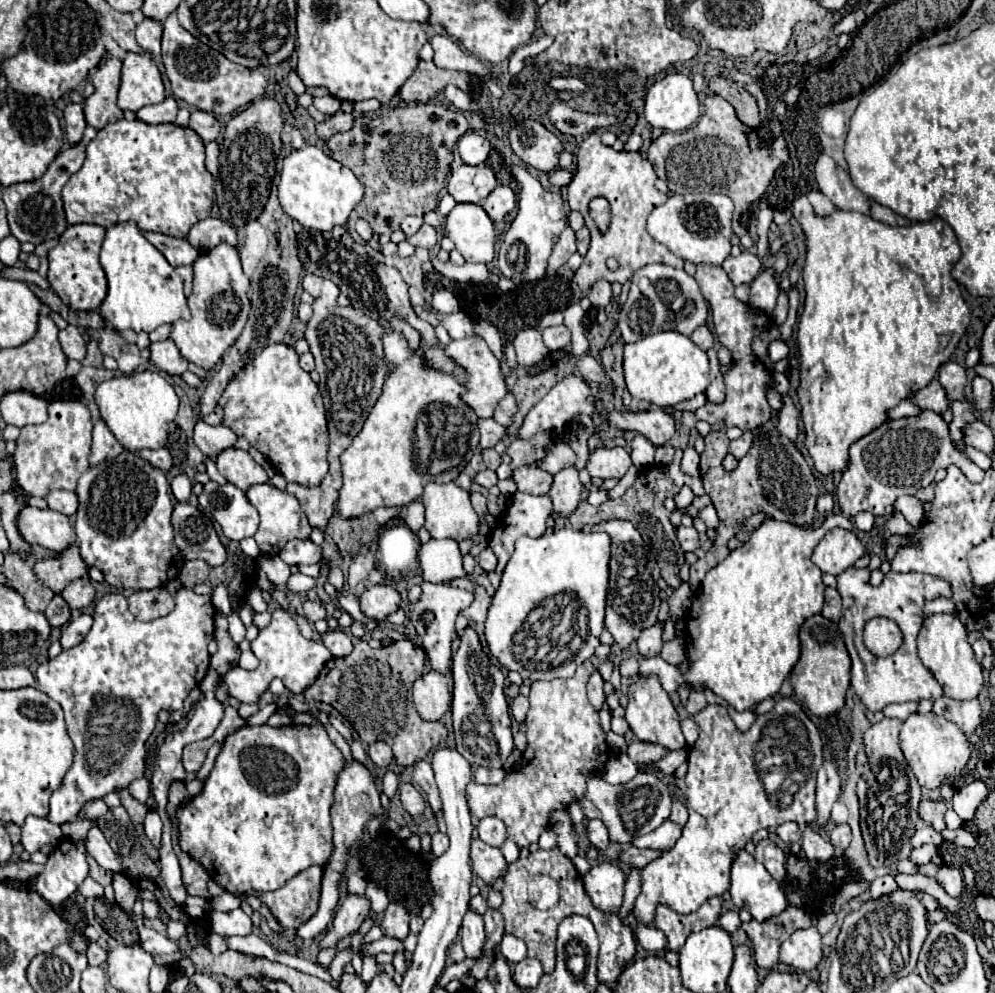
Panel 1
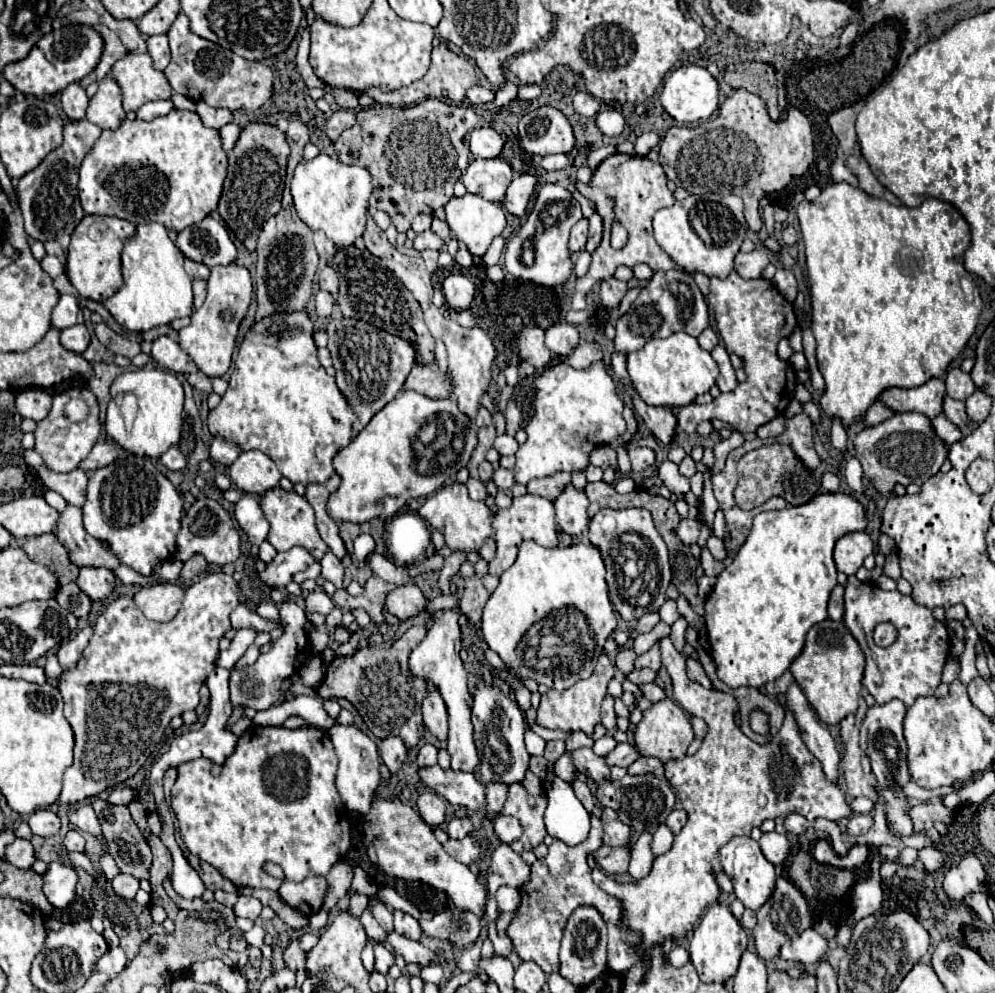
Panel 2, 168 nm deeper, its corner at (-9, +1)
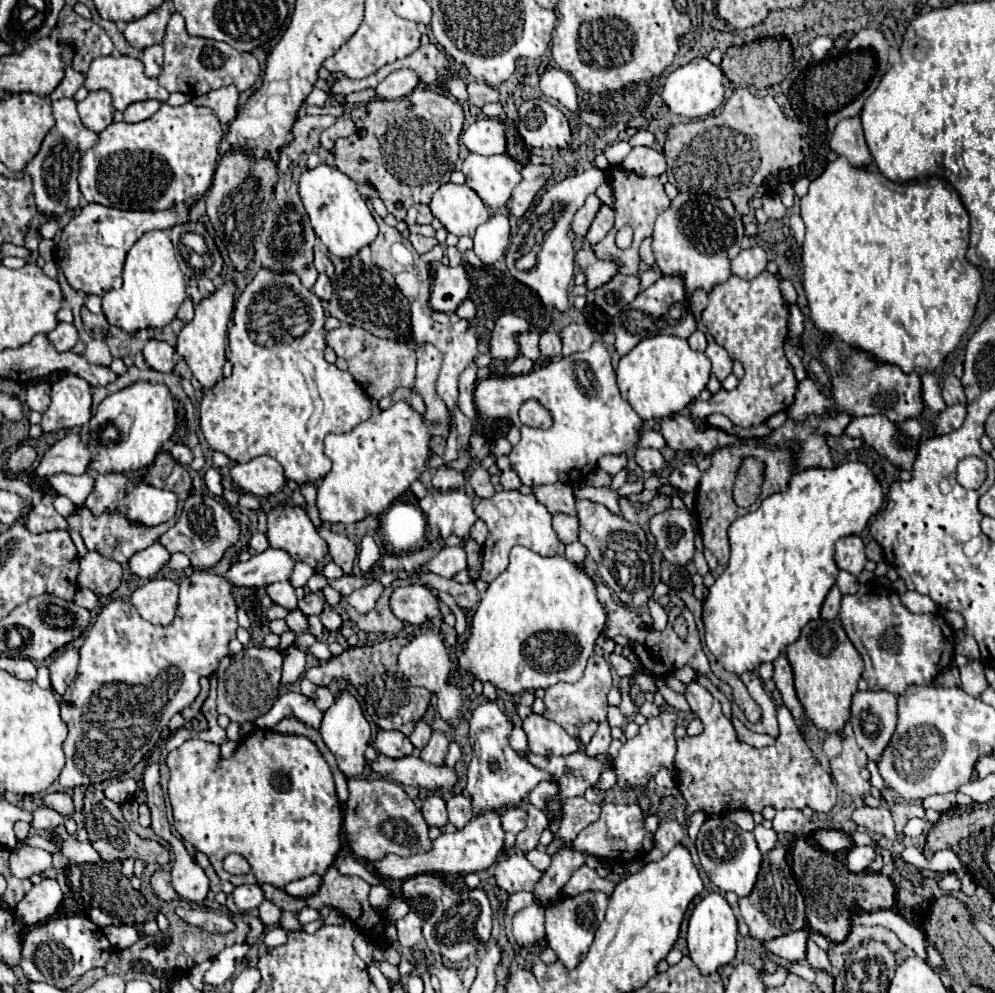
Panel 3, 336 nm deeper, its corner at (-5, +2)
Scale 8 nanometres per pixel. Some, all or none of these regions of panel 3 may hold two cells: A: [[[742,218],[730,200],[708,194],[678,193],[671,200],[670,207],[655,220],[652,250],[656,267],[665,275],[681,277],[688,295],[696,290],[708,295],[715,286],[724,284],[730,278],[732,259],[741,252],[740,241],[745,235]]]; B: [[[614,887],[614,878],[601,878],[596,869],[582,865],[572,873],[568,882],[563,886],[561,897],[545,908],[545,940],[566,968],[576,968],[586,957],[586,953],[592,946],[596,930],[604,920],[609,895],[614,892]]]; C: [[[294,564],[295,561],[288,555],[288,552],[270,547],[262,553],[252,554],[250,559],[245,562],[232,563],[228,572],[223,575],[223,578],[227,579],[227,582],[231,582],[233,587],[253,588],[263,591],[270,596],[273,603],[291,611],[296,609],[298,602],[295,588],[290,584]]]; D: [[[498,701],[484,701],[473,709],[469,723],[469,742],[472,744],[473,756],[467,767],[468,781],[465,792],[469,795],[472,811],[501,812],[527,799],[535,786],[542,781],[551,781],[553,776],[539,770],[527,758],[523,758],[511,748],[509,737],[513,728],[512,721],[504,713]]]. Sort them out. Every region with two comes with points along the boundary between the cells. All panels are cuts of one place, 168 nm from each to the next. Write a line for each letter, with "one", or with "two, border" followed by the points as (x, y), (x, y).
A: one
B: two, border (608, 895), (601, 890), (588, 890), (575, 895), (561, 897)
C: two, border (289, 581), (273, 581), (263, 591)
D: one

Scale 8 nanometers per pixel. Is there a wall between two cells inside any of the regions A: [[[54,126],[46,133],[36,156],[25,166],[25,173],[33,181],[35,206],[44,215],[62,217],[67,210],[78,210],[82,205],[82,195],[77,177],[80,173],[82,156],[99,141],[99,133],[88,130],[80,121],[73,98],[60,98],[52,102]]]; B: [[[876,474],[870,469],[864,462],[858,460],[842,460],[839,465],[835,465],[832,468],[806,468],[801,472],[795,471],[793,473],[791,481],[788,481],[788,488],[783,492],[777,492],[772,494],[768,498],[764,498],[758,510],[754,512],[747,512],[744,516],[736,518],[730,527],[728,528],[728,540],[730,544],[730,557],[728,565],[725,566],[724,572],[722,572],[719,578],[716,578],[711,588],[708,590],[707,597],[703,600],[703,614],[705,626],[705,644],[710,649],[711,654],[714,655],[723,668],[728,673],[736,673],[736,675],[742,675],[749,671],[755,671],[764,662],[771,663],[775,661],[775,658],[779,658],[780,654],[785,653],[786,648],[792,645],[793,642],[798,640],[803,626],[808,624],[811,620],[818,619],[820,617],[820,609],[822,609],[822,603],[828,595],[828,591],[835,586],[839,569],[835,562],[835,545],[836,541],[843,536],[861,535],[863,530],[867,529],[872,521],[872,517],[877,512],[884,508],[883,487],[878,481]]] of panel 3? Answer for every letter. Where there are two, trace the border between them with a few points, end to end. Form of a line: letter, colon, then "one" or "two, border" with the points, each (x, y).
A: one
B: one

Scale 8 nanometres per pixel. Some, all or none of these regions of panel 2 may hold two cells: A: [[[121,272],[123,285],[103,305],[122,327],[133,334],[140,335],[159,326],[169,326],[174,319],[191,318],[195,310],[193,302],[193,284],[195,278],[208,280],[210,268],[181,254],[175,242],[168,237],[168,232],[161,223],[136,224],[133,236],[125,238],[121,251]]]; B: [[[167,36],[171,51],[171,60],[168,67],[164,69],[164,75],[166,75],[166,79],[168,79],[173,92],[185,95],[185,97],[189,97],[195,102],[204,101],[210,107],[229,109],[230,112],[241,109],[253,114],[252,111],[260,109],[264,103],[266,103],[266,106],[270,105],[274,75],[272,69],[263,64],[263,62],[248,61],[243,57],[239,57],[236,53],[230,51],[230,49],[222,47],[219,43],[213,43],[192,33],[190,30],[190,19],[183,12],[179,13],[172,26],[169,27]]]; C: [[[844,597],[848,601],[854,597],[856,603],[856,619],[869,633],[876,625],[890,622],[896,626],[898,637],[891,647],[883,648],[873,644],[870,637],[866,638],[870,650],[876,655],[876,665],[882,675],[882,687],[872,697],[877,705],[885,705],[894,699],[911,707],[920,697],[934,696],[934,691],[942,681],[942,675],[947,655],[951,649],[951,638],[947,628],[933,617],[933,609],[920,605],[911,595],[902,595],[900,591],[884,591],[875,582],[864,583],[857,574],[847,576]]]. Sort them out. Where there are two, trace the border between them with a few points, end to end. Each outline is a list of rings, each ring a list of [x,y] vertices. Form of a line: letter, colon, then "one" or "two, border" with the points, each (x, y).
A: two, border (181, 254), (183, 268), (191, 280)
B: one
C: one

